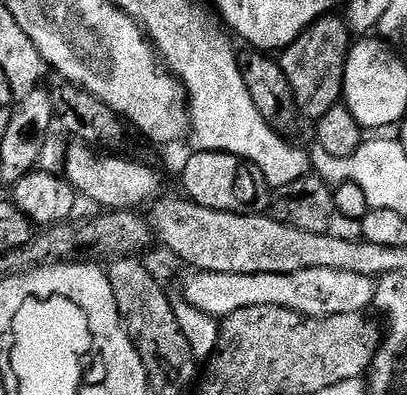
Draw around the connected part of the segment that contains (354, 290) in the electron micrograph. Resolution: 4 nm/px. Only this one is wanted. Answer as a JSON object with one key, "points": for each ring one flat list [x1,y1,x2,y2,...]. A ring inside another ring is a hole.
{"points":[[307,269,290,275,220,275,202,271,190,276,185,283,184,302,214,317,224,317,244,307,268,303,298,311,300,315,309,315,313,319,356,311,365,313,373,306,373,279,335,269]]}

